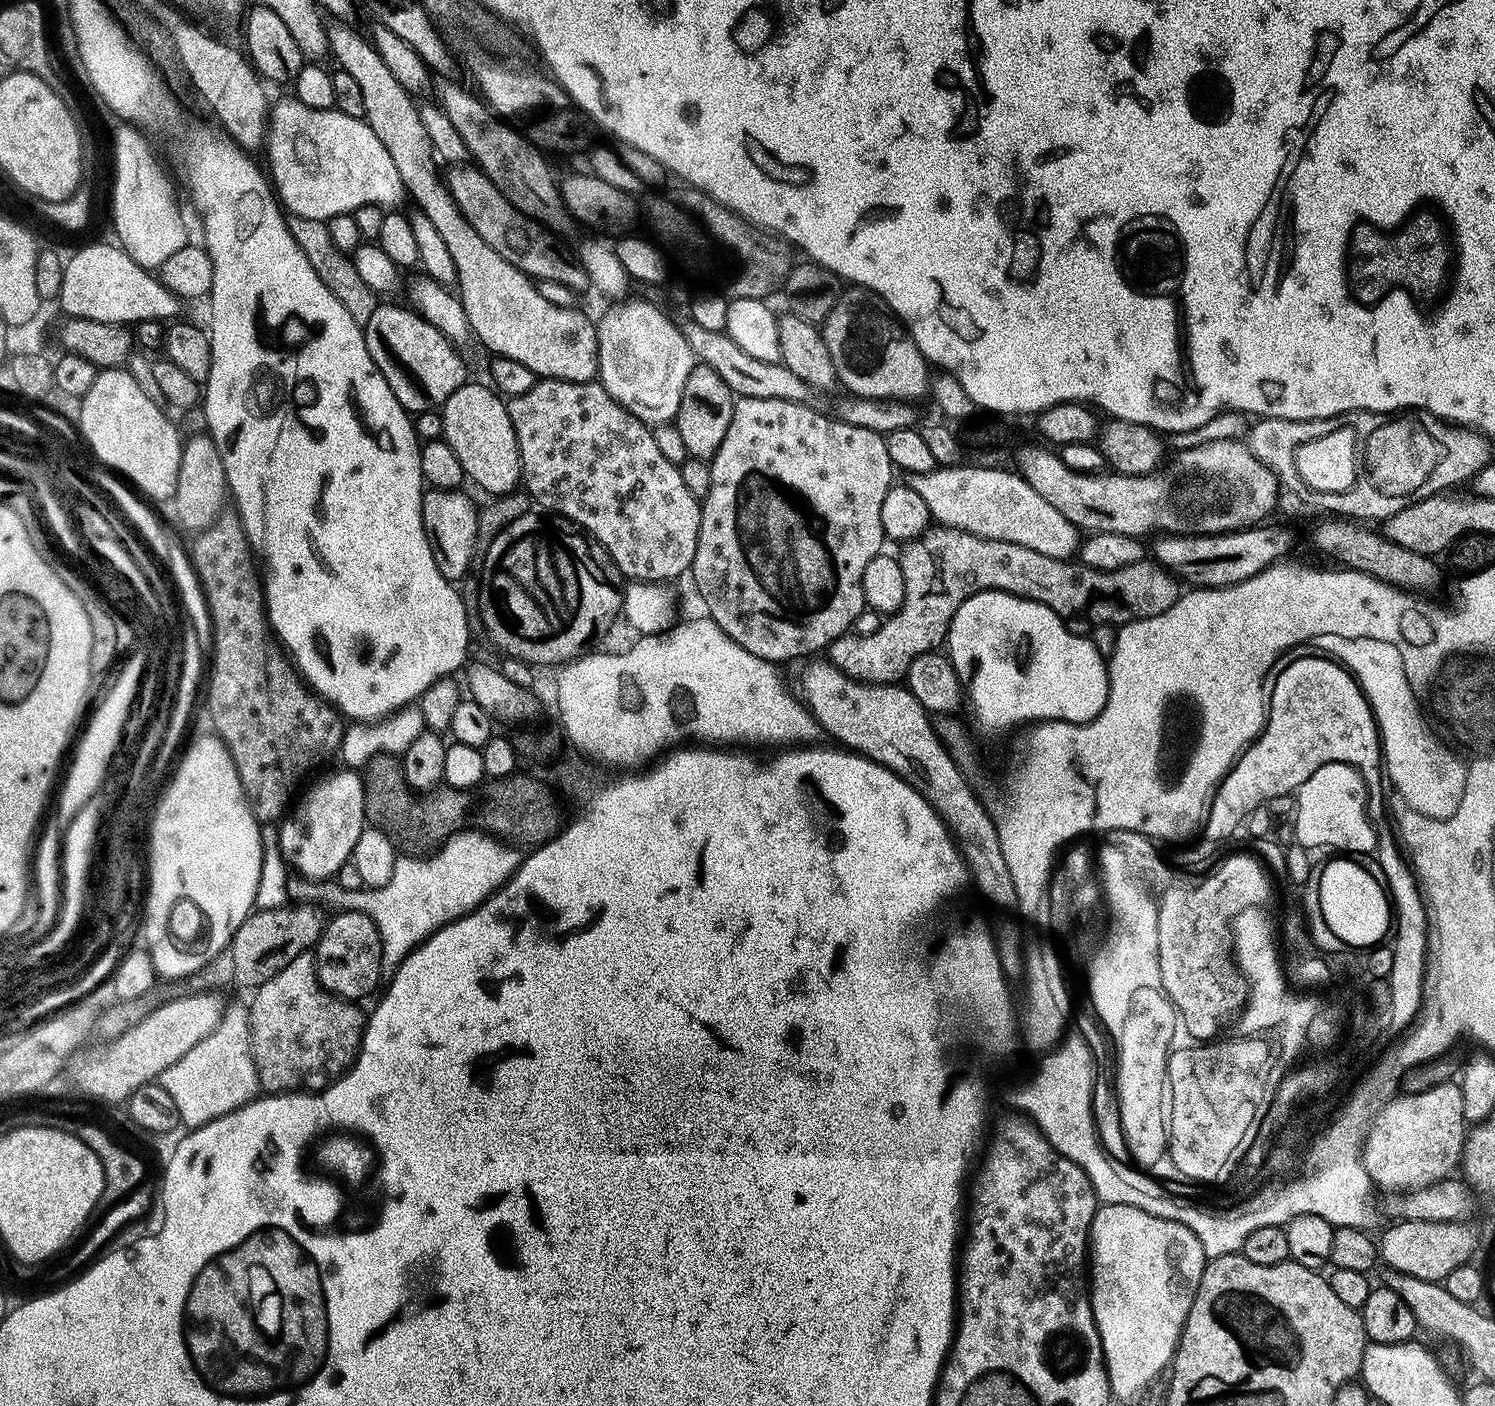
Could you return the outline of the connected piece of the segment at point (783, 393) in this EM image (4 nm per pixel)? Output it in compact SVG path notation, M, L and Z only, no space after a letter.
M691 318L679 321L680 332L686 338L693 357L699 363L705 364L737 397L746 398L778 398L782 402L798 402L799 404L815 405L818 396L817 389L810 387L798 374L794 374L782 362L762 362L762 358L754 358L730 338L727 331L715 332L706 330Z

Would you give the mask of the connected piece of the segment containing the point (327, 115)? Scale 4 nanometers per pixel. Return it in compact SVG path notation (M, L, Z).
M289 98L273 103L268 114L267 133L264 151L268 158L268 169L275 193L281 205L291 214L304 218L318 219L327 222L338 214L355 213L356 209L370 204L383 208L396 208L407 197L398 168L391 161L386 146L378 141L378 136L361 117L348 115L337 108L318 110L306 106L300 100Z

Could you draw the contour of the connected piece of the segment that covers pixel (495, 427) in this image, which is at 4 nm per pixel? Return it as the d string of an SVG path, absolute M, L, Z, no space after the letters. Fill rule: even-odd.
M466 382L442 405L444 432L442 438L458 454L462 470L488 496L495 498L517 491L521 483L520 451L510 422L507 403L487 383Z

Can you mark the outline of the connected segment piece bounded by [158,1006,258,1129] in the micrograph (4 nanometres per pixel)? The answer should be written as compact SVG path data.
M229 1007L220 1017L220 1024L194 1050L182 1054L161 1073L159 1083L170 1094L176 1115L188 1123L189 1129L199 1128L220 1116L225 1116L253 1099L258 1092L256 1067L252 1061L252 1046L248 1037L247 1007Z

